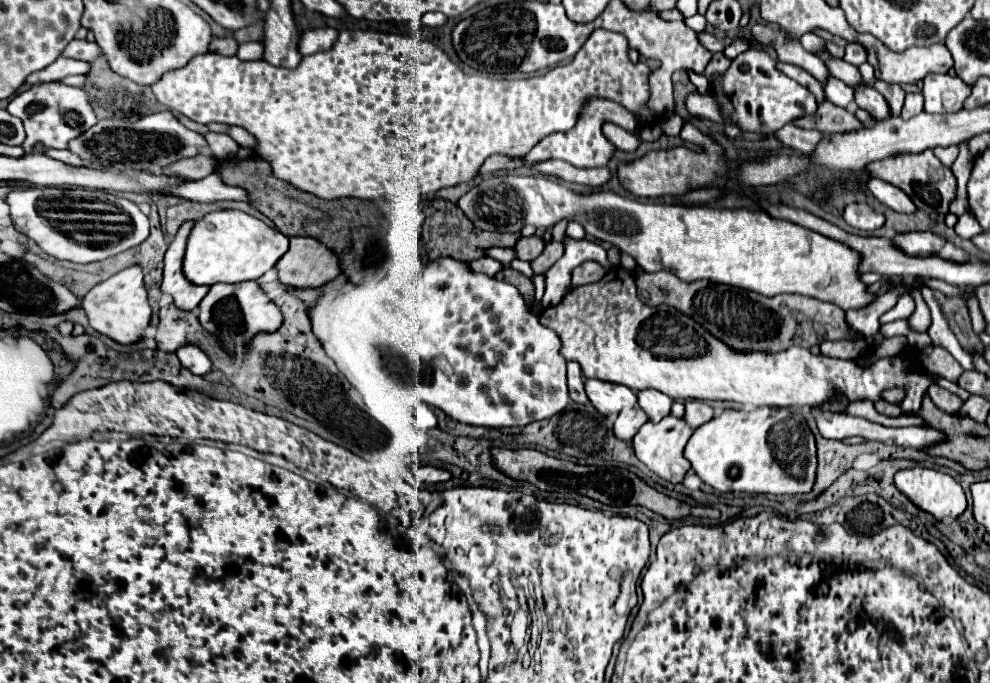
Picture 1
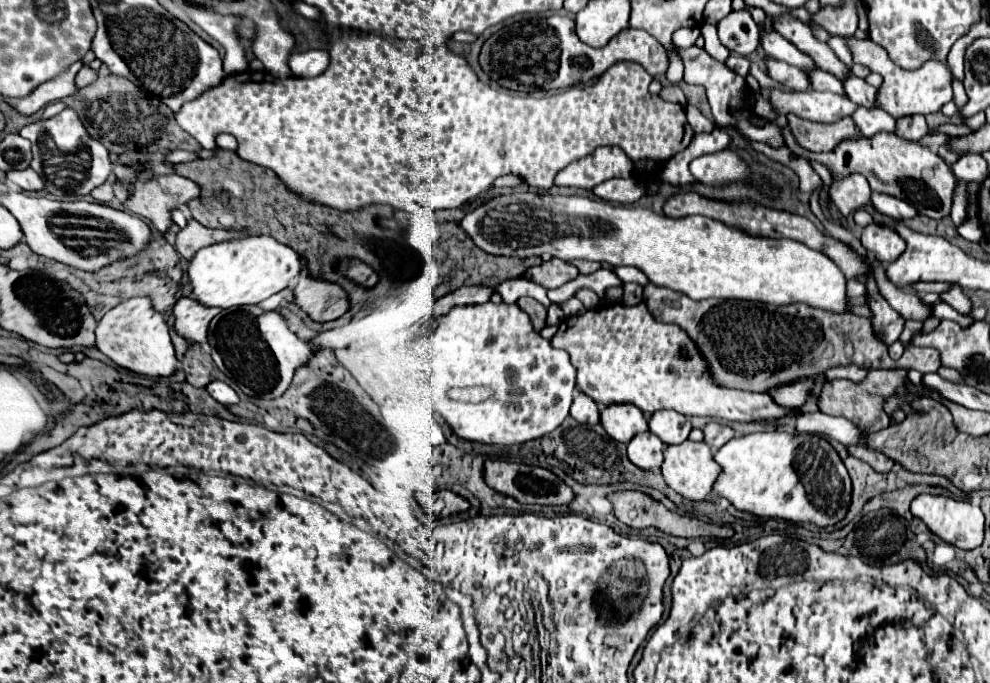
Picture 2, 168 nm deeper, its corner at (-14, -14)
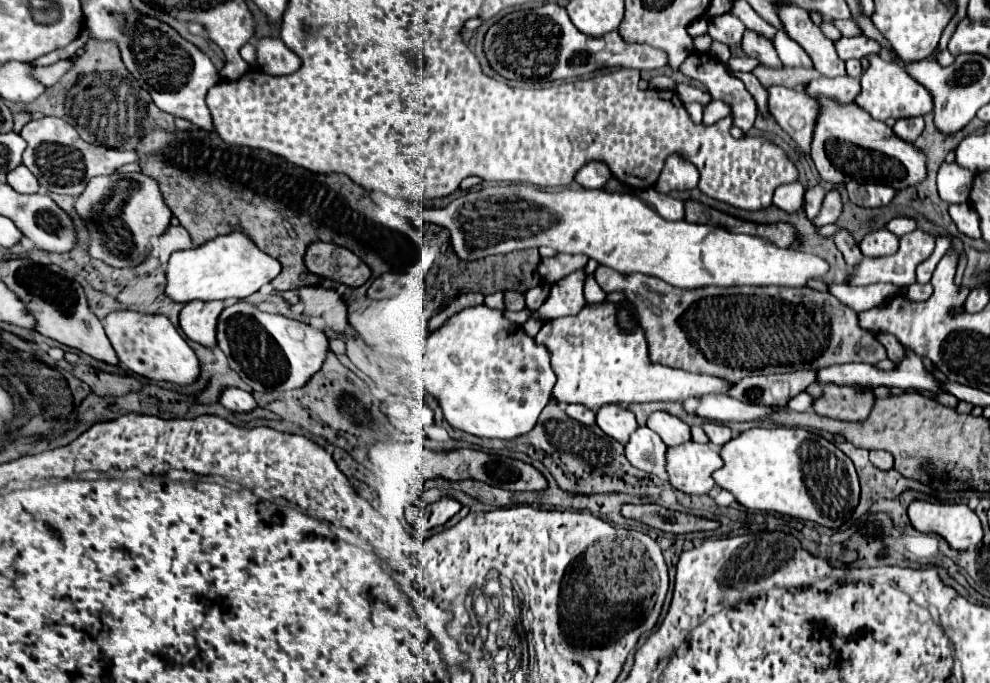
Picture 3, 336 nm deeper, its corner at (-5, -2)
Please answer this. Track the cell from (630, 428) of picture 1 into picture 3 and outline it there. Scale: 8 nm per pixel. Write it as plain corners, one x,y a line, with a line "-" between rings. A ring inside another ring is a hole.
638,428
630,442
626,444
626,458
632,466
654,474
664,476
666,474
666,444
650,430
650,428

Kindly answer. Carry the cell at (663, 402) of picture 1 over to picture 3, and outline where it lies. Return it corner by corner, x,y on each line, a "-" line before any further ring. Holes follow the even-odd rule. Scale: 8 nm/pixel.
654,412
648,418
648,428
654,430
666,446
680,446
690,438
690,426
686,422
682,422
680,418
666,414
666,412

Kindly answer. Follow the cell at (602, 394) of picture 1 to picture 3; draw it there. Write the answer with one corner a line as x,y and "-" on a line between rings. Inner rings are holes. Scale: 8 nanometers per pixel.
602,406
596,414
596,424
600,426
600,430
614,438
620,444
626,444
630,434
638,428
636,418
630,410
626,410
624,406

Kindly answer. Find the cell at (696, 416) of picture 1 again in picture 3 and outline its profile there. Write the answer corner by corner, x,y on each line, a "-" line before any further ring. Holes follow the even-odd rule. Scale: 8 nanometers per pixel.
704,422
704,424
702,424
702,428
704,428
704,432
706,432
706,434
708,434
708,438
710,438
710,442
712,442
716,448
724,446
724,444
732,438
732,430
730,430
726,424
718,424
718,422

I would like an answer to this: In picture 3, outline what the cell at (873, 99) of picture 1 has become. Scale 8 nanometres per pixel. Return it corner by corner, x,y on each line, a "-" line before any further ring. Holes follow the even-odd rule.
780,6
776,8
776,14
782,22
784,32
798,42
804,52
810,56
814,68
828,78
846,74
844,60
836,54
834,44
822,34
822,30
812,22
810,14
800,6

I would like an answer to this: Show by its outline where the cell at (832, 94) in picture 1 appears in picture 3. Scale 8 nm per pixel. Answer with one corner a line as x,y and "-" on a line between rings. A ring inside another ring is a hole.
778,30
776,36
772,38
772,44
778,52
778,58
782,60
784,66
802,66
802,68
812,68
812,62
808,58
808,54
792,42
792,38
786,36
786,32

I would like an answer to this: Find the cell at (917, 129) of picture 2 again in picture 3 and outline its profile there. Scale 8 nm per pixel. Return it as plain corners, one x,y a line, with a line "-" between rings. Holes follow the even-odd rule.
906,118
906,120
898,120
894,124
894,132
898,138
906,140
906,142
914,142
924,130
924,120
922,118

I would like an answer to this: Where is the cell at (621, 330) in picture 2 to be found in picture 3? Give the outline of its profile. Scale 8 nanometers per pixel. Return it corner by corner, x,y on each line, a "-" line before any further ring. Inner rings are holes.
590,304
576,316
544,322
542,330
536,334
534,340
550,352
552,370
558,378
552,398
558,404
584,404
590,410
596,410
606,404
644,404
664,400
684,402
688,398
726,392
730,388
728,382
714,376
650,364
642,328
638,326
632,334
620,332
616,314
618,304

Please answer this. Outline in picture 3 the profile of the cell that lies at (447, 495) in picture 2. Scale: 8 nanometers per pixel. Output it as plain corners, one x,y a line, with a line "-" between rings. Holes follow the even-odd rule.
442,498
440,502
436,502
436,504
430,506
430,516
428,516
428,518
418,518
418,520
416,520
414,528
416,528
416,530
422,530
422,532
428,532
430,528
442,526
442,524
446,524
454,514
458,514
460,508
462,508
462,506
460,506
456,500
452,500
452,498

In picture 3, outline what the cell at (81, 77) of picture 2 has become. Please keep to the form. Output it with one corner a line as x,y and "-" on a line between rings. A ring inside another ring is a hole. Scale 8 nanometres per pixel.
60,60
56,64
50,64
50,66
44,66
44,68
34,68
32,76
46,88
54,86
58,82
58,78
72,66
72,60

